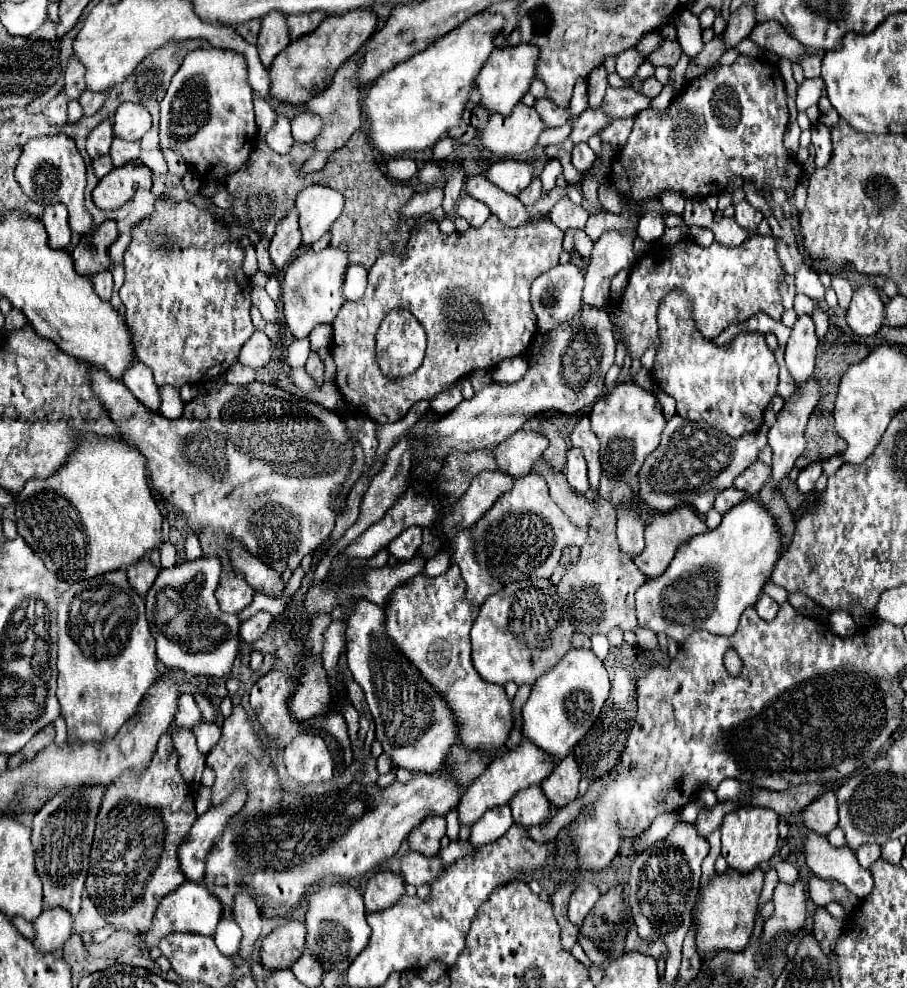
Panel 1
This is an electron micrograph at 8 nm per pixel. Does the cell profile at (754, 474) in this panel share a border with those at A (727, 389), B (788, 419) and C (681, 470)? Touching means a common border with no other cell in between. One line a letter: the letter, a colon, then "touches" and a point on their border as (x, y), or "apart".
A: apart
B: touches (770, 473)
C: touches (743, 470)

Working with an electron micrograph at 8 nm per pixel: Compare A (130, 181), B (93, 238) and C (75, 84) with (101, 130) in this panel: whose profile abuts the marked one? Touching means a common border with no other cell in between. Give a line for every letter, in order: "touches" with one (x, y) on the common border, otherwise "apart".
A: apart
B: apart
C: apart

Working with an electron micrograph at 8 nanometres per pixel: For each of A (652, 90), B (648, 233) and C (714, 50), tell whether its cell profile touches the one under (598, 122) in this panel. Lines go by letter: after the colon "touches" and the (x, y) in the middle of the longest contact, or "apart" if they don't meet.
A: apart
B: apart
C: apart

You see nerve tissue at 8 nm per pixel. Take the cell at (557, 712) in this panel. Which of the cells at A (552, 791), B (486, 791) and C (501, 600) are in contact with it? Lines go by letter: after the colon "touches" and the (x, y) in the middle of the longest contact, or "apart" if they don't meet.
A: touches (563, 758)
B: touches (539, 748)
C: touches (553, 666)

